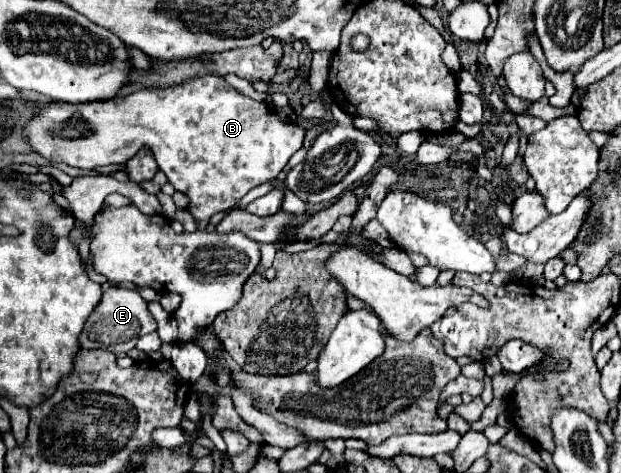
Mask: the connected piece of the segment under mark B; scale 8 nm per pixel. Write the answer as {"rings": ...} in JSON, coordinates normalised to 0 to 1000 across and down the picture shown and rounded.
{"rings":[[[343,159],[320,163],[314,171],[298,171],[291,180],[272,184],[272,188],[230,188],[230,192],[211,197],[205,205],[188,205],[185,214],[179,209],[179,214],[153,214],[153,218],[134,218],[134,222],[111,222],[111,218],[89,218],[89,214],[82,214],[82,218],[53,218],[53,247],[43,256],[43,264],[37,273],[40,294],[47,298],[47,307],[50,307],[50,315],[56,323],[63,323],[66,332],[72,332],[82,345],[108,345],[114,353],[130,353],[130,357],[153,357],[153,353],[169,353],[169,349],[205,345],[230,307],[237,307],[250,323],[250,340],[253,340],[256,357],[269,370],[269,378],[282,395],[282,404],[291,404],[308,421],[301,442],[317,463],[320,484],[330,484],[337,463],[346,450],[375,442],[391,421],[391,412],[398,412],[398,404],[404,404],[407,395],[449,374],[449,366],[459,357],[459,349],[469,336],[469,328],[485,315],[488,294],[491,294],[491,277],[494,273],[488,273],[485,264],[459,264],[459,260],[452,260],[446,239],[443,239],[443,230],[433,230],[433,226],[427,226],[427,222],[420,222],[420,218],[382,197],[372,180],[366,180],[366,171],[359,163],[343,163]]]}

